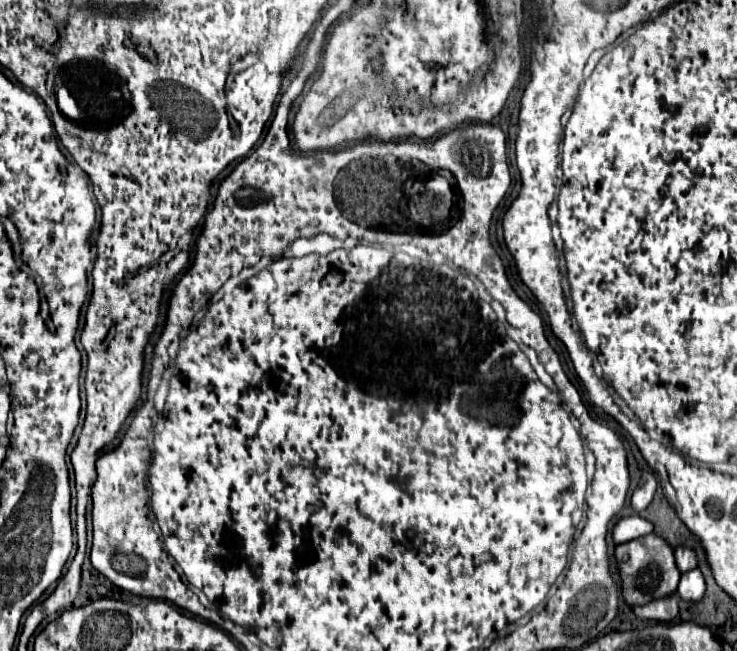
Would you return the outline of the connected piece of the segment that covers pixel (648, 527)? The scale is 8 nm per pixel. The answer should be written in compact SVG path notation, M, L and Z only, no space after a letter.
M632 515L632 517L620 519L612 535L614 535L614 543L628 543L628 541L634 541L650 533L654 533L654 525L640 515Z

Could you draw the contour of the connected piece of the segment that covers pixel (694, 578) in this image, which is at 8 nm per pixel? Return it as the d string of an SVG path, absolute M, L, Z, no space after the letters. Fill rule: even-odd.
M692 569L688 573L682 573L680 585L678 585L678 595L688 601L700 601L704 595L704 577L700 569Z

